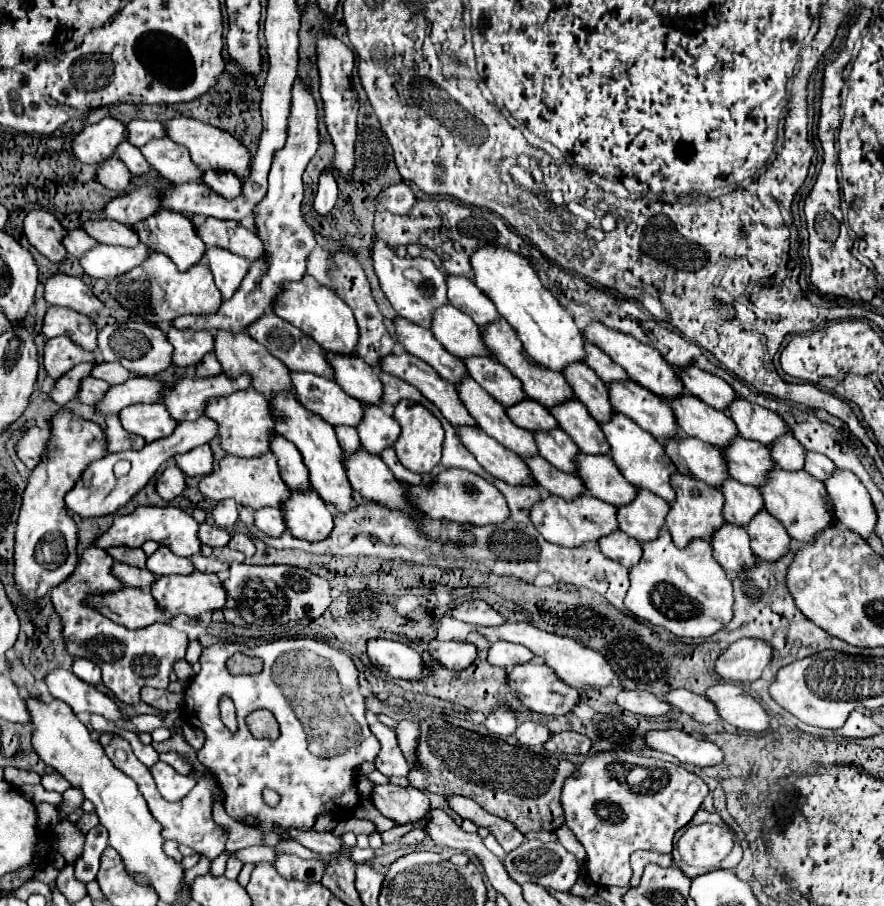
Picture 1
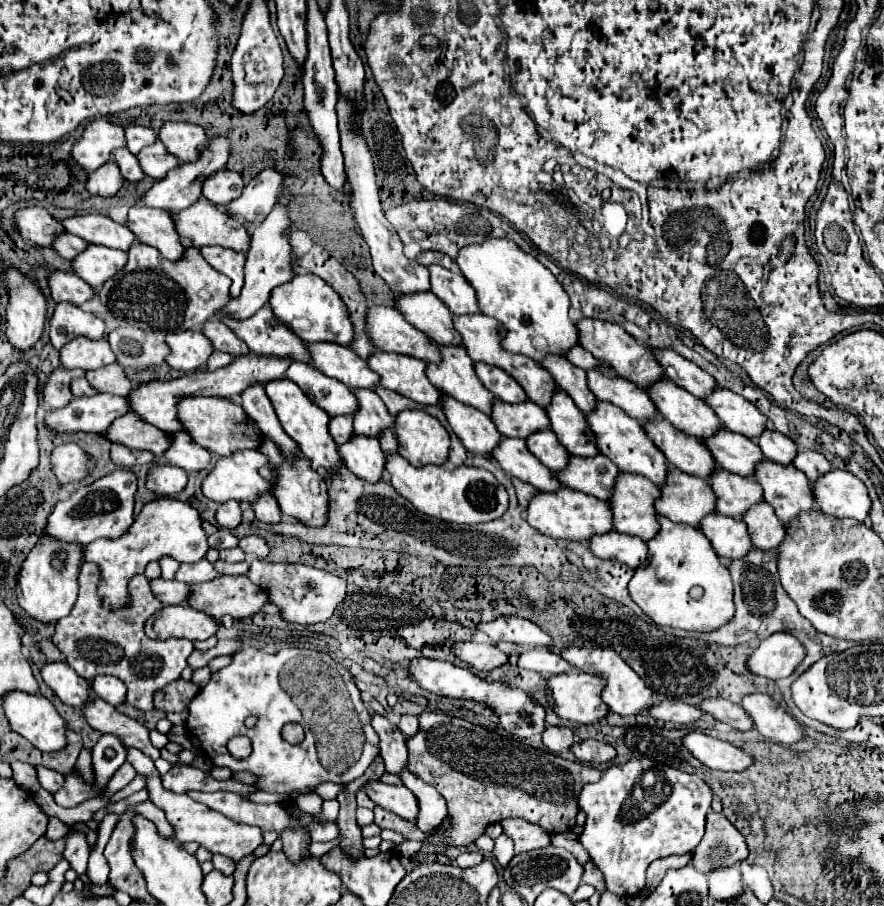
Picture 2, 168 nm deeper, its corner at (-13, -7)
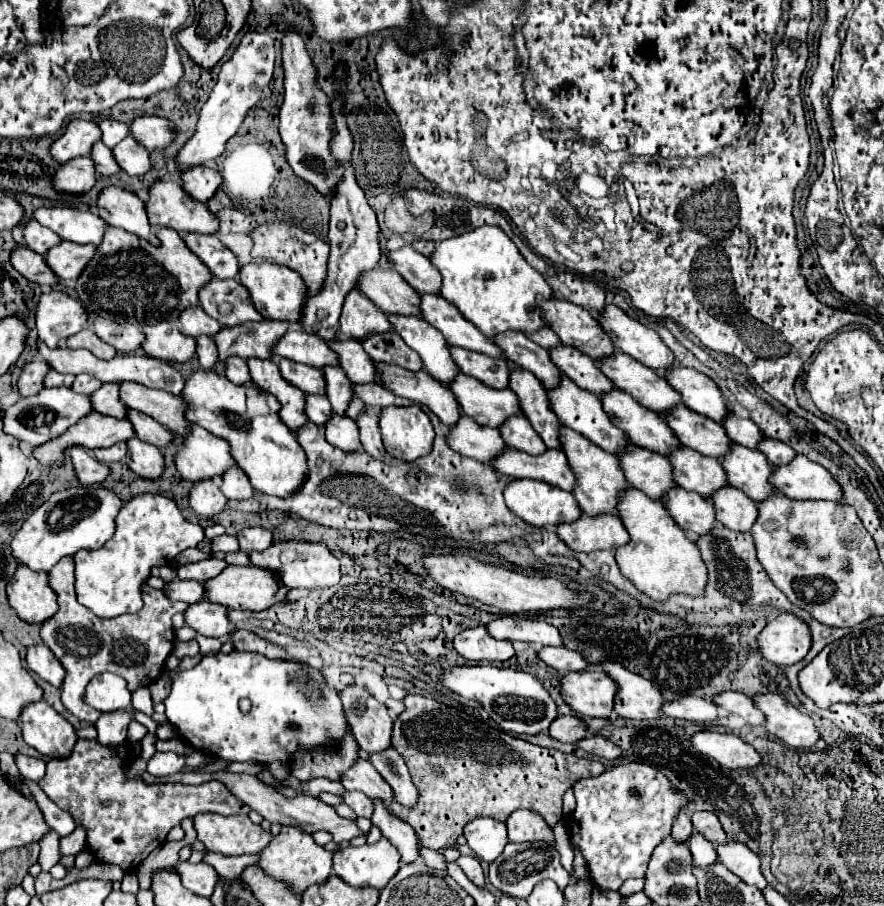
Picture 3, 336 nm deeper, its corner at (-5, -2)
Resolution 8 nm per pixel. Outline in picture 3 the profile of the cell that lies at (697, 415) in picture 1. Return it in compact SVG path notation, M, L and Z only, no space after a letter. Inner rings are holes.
M615 351L613 357L603 359L601 369L611 381L615 381L617 389L633 395L637 403L659 415L681 403L681 393L669 387L665 377L621 351Z

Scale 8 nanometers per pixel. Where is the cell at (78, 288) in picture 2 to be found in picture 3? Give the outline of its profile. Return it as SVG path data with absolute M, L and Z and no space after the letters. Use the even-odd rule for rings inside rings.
M17 247L13 251L11 263L23 277L27 277L29 281L33 281L37 285L53 287L53 285L59 283L59 277L49 269L45 259L39 253L35 253L35 251L27 249L27 247Z

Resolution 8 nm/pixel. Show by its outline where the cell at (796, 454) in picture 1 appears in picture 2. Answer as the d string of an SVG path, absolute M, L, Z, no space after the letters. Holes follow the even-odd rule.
M765 430L757 438L757 446L761 448L761 454L765 460L777 462L777 464L791 464L797 456L797 446L791 442L791 438L785 438L785 434L775 430Z

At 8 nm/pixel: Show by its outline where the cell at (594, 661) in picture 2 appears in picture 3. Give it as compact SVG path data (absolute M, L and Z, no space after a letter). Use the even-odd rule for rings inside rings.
M603 659L599 667L617 683L615 711L621 717L657 719L661 715L661 693L651 681L609 659Z

